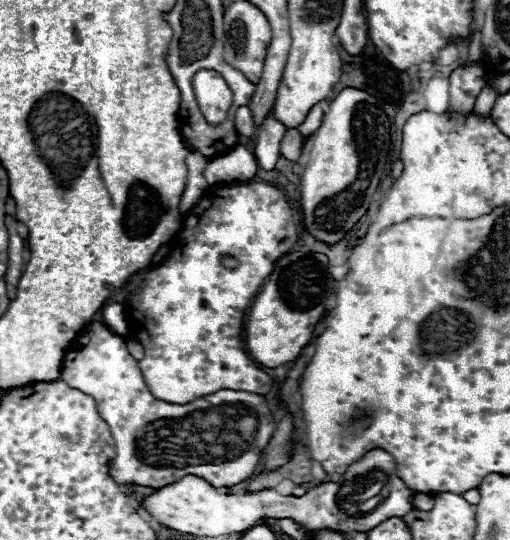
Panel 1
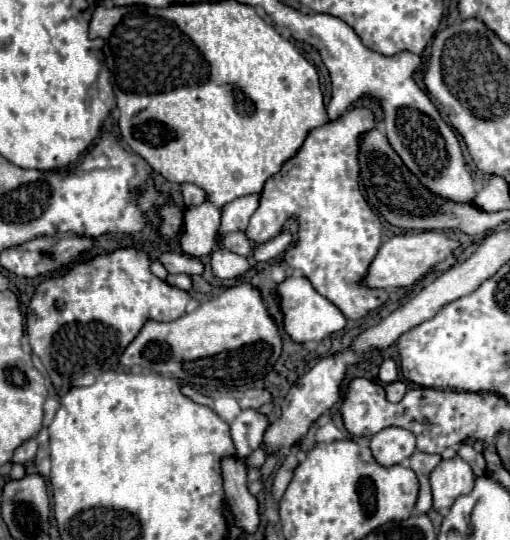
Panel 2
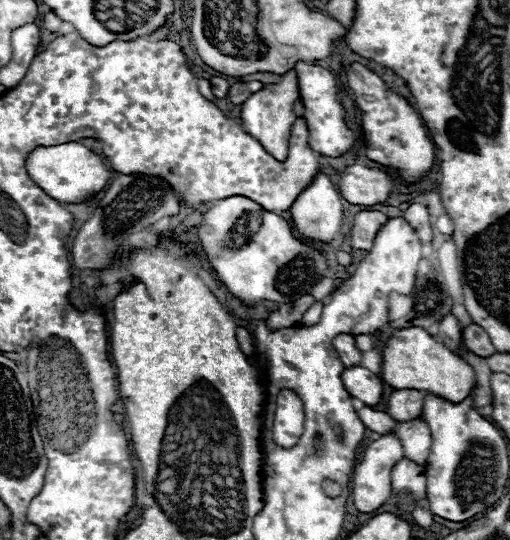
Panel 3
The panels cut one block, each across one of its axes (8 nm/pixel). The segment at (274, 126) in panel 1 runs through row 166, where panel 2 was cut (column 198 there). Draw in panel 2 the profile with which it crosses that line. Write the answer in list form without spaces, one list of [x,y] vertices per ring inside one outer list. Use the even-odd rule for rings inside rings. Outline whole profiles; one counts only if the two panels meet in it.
[[[164,252],[160,256],[160,262],[164,264],[164,268],[168,270],[168,274],[202,274],[204,266],[200,260],[184,256],[184,254],[176,254],[176,252]]]

